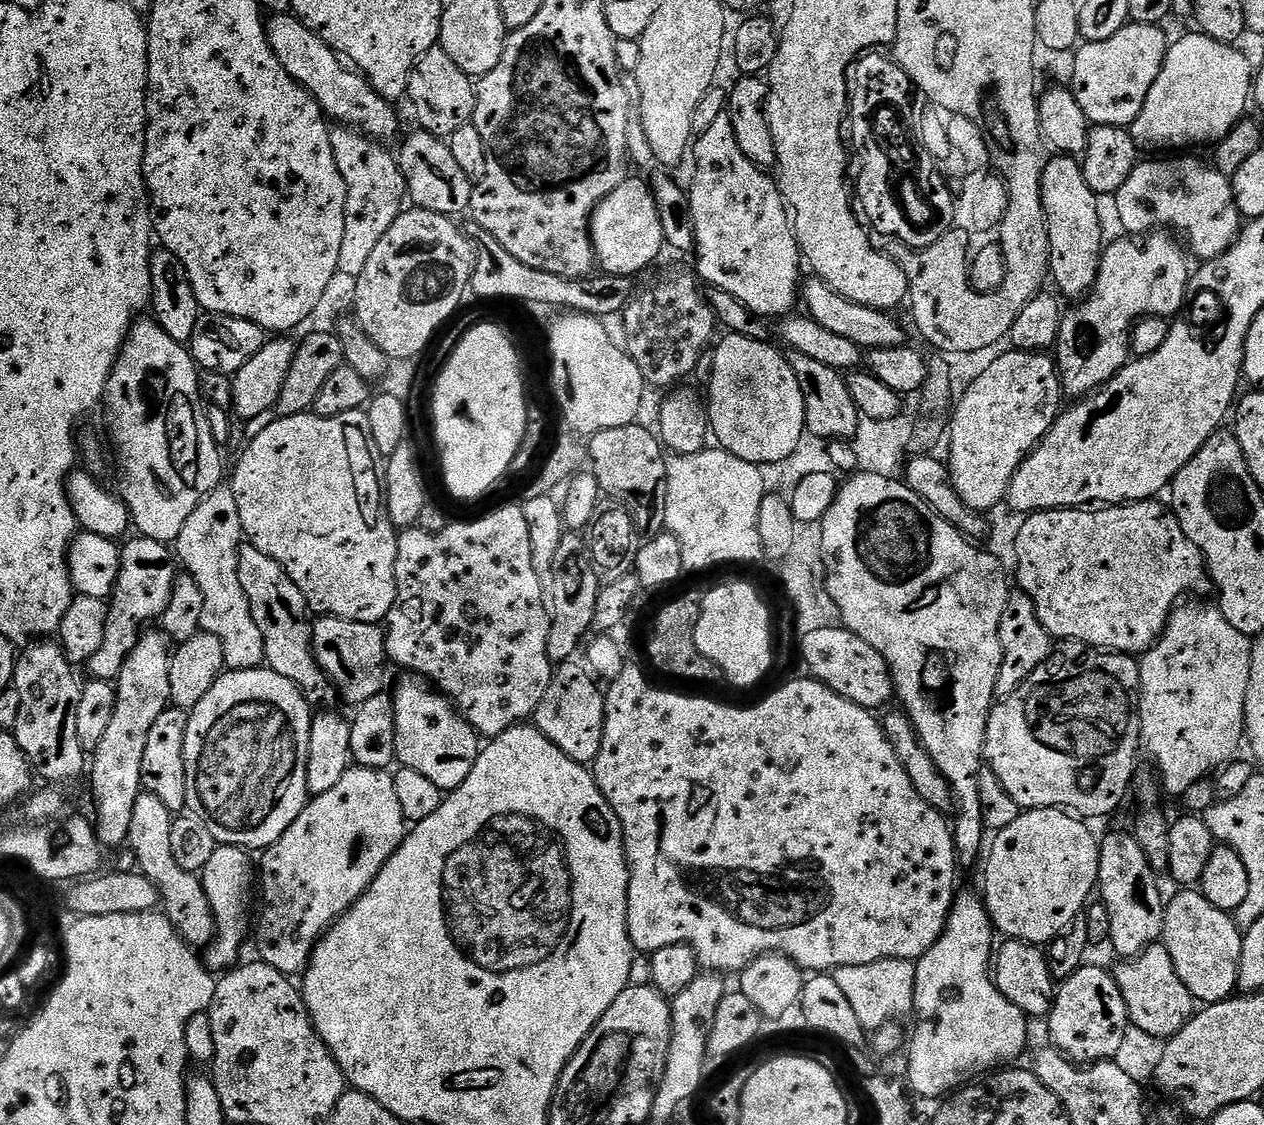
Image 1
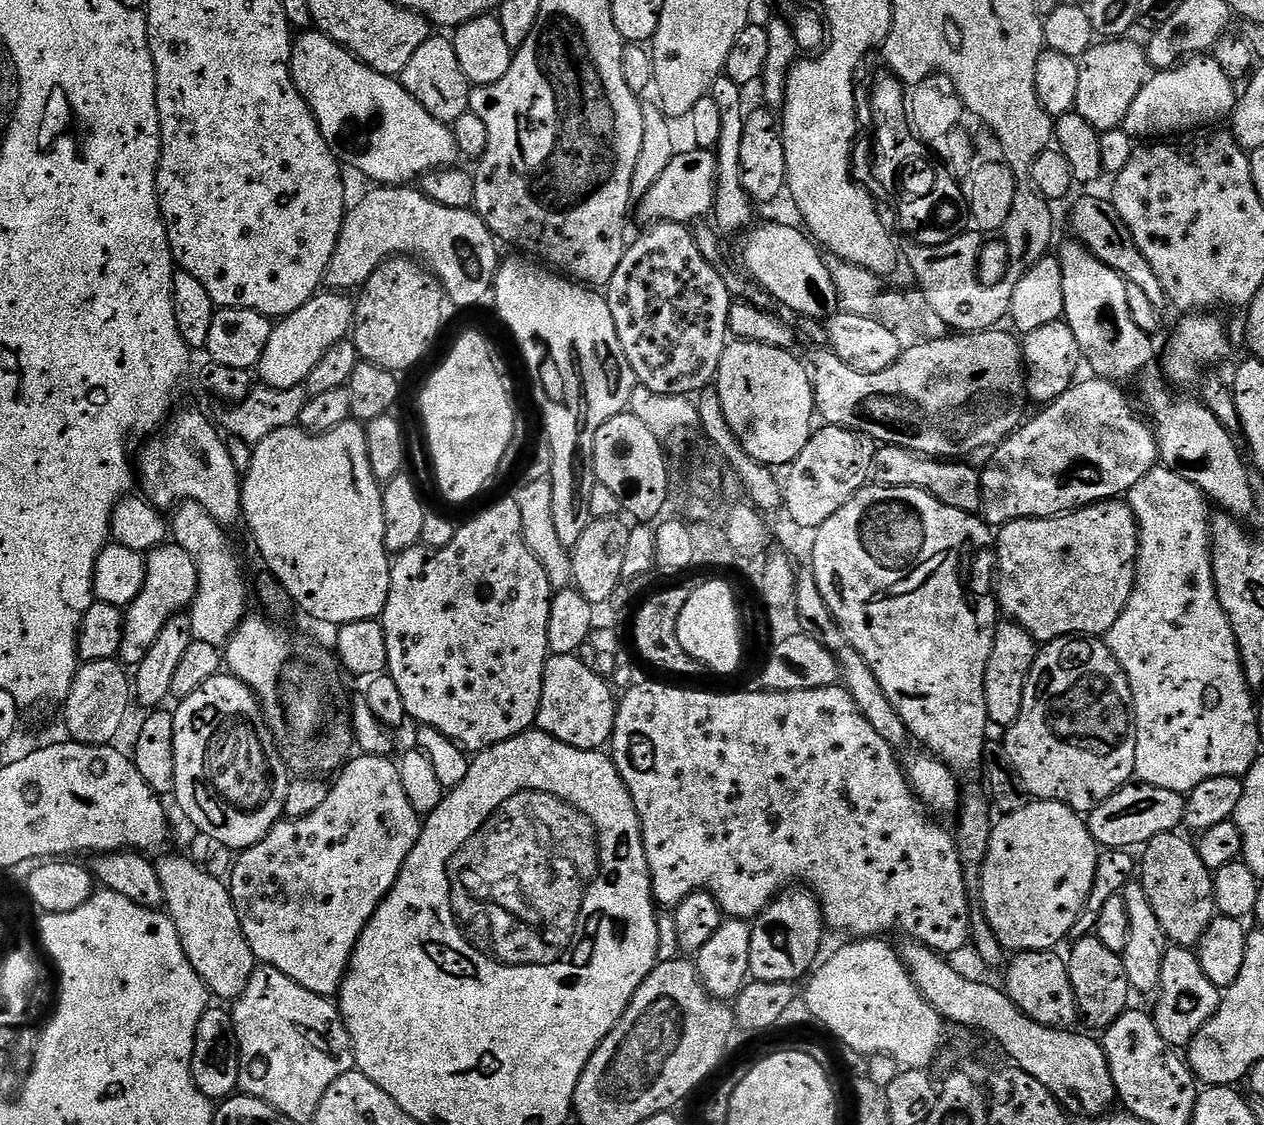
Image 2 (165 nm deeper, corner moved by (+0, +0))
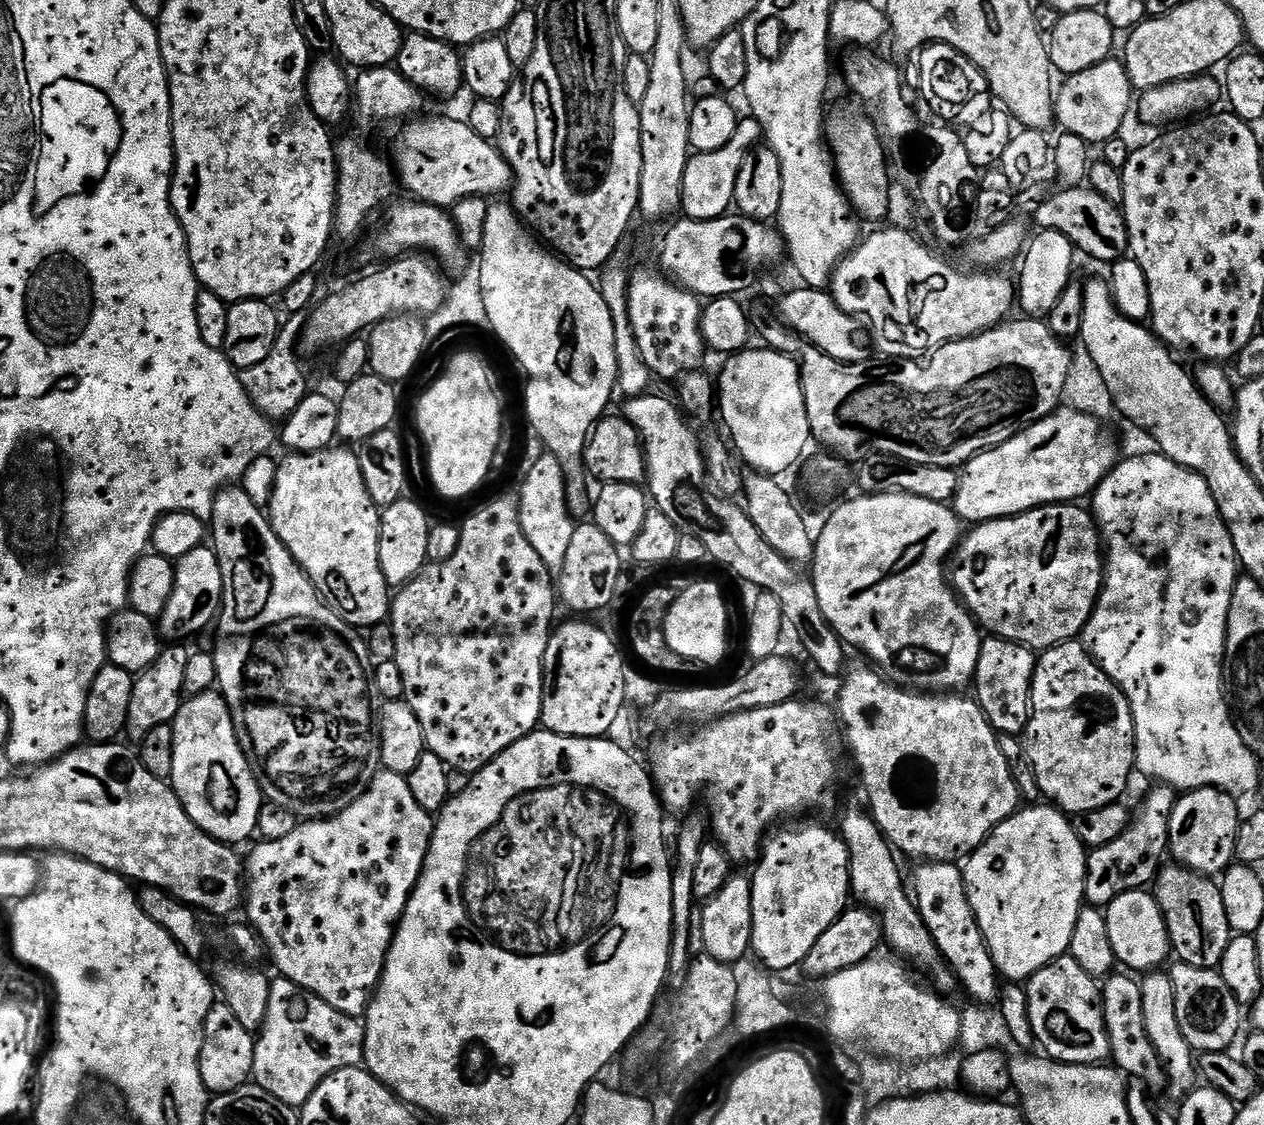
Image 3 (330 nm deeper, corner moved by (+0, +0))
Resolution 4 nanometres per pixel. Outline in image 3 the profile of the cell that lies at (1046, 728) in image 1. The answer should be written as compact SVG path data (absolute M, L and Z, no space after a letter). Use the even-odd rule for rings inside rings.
M1079 639L1068 640L1064 644L1056 644L1053 648L1041 651L1036 662L1036 672L1032 676L1032 707L1028 717L1028 725L1023 730L1024 752L1032 763L1032 772L1036 775L1036 784L1040 792L1045 796L1045 801L1051 802L1065 814L1079 814L1102 810L1106 806L1117 803L1120 795L1128 788L1128 779L1134 776L1136 766L1136 731L1134 730L1134 718L1128 705L1128 699L1124 692L1109 678L1100 668L1099 664L1088 655L1083 643Z

